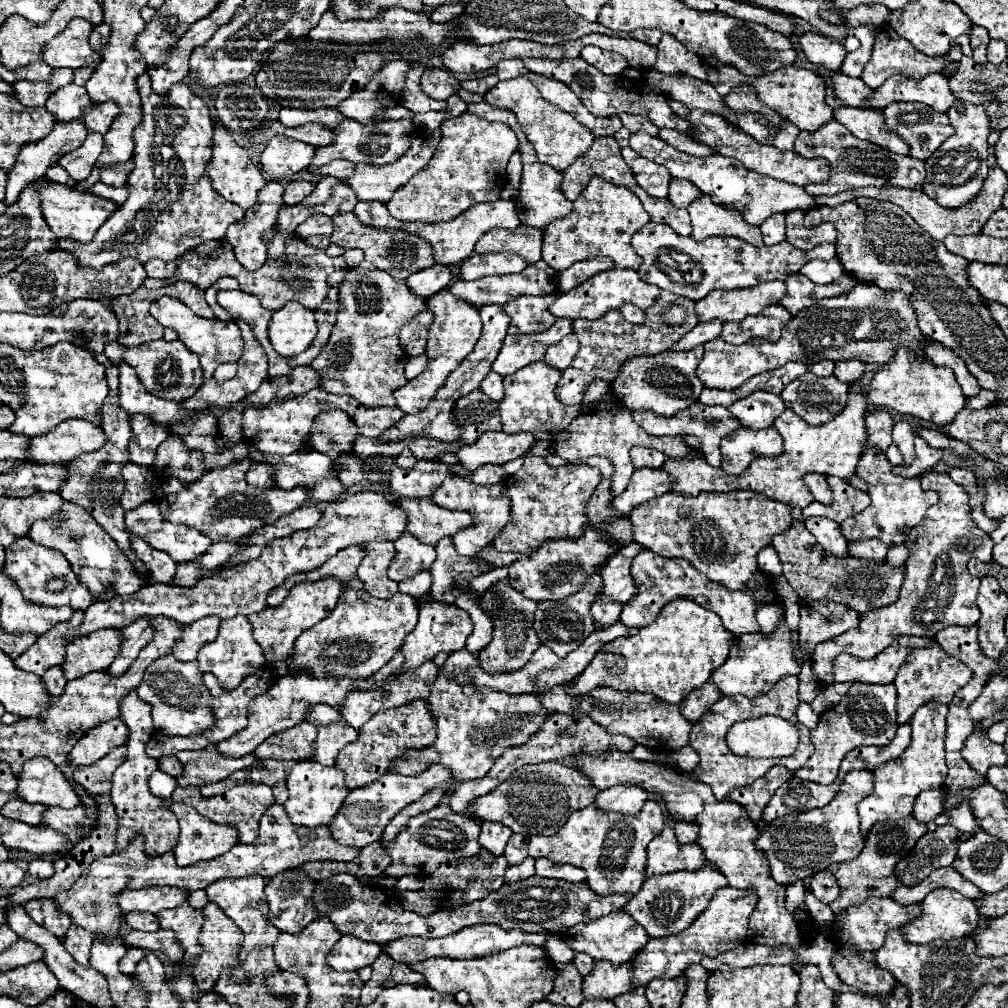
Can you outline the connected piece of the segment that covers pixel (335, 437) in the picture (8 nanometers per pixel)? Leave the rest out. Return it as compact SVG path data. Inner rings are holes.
M329 410L321 412L311 428L311 450L325 452L331 458L341 456L341 452L353 452L357 438L357 426L345 412Z

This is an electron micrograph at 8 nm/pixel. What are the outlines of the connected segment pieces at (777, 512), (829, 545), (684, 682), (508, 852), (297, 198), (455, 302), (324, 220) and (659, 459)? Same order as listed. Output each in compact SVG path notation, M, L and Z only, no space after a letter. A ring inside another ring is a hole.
M735 490L735 492L701 492L699 496L687 498L679 492L667 492L665 496L653 498L629 514L633 520L633 540L659 556L665 558L687 558L691 564L701 572L707 574L711 580L725 584L729 590L743 590L745 582L755 578L759 572L757 568L757 552L767 548L777 532L785 532L791 518L791 508L785 502L769 500L757 492L749 490Z
M807 518L805 526L829 554L835 554L839 558L847 556L847 540L837 522L825 518Z
M689 600L669 602L651 626L637 630L635 636L605 644L593 662L573 680L573 696L583 696L597 686L625 692L651 692L657 698L679 704L691 690L703 686L709 676L727 660L733 634L725 630L719 616Z
M513 834L505 846L505 852L503 856L507 858L507 862L513 866L513 864L521 864L529 854L527 854L527 842L529 838L527 836L521 836L521 834Z
M293 180L287 184L285 192L283 192L283 202L285 204L299 204L305 196L309 196L313 192L313 184L307 180Z
M441 290L437 296L433 296L427 302L427 308L435 314L435 320L433 320L431 330L428 332L426 345L426 353L429 353L431 361L427 364L427 368L425 368L425 372L421 376L409 380L403 388L399 388L395 392L397 406L405 414L415 414L415 412L423 410L429 404L429 400L433 400L433 396L437 394L437 388L441 388L441 384L445 384L449 374L473 352L473 348L475 348L475 344L477 344L477 340L481 336L479 312L473 306L469 306L467 302L463 302L461 298L453 296L451 292Z
M313 214L313 216L309 216L295 230L295 234L301 236L301 238L313 236L313 234L327 234L329 236L331 232L333 232L333 224L331 224L331 218L327 218L325 214Z
M633 448L631 450L631 460L635 468L661 468L663 462L667 460L661 452L653 452L649 448Z

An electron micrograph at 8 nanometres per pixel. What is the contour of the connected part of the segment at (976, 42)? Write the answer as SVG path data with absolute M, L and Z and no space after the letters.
M973 24L971 32L969 32L969 38L971 38L973 60L975 60L977 64L985 64L985 62L987 62L985 50L987 50L987 44L989 44L989 34L985 32L985 28L981 28L981 26L975 26L975 24Z

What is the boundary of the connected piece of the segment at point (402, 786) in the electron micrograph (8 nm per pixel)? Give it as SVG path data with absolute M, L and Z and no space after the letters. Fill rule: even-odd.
M433 764L433 766L429 766L429 770L425 770L421 776L415 776L415 778L413 776L385 774L381 780L377 780L375 784L369 784L367 788L351 790L349 796L345 798L343 806L339 808L337 816L329 824L333 840L337 840L343 846L357 848L357 850L369 846L371 842L381 840L385 826L399 810L403 810L407 804L419 800L423 794L427 794L431 788L435 788L441 782L453 784L455 780L447 768L443 768L441 764Z

